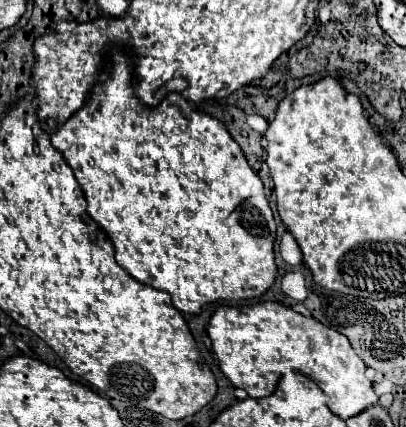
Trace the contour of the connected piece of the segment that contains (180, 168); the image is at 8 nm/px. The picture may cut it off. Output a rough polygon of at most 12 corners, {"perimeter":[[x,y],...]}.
{"perimeter":[[133,62],[53,136],[117,264],[259,298],[277,226],[227,128]]}

